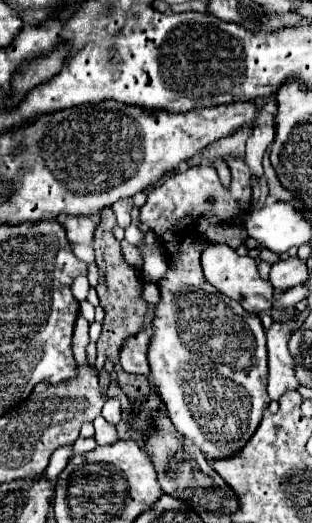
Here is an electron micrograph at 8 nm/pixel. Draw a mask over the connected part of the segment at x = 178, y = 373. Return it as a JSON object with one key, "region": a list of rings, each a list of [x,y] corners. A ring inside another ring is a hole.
{"region":[[[229,155],[225,161],[227,161],[229,167],[233,167],[233,183],[231,183],[229,187],[223,187],[223,185],[221,185],[215,167],[209,167],[209,165],[195,165],[195,167],[189,167],[187,171],[183,171],[183,173],[171,175],[163,185],[149,189],[149,191],[147,191],[147,203],[141,207],[141,215],[139,215],[141,223],[147,223],[147,225],[151,227],[151,231],[153,231],[155,235],[159,235],[159,241],[161,241],[161,245],[165,247],[167,265],[169,265],[167,271],[165,271],[165,275],[157,281],[157,287],[159,287],[159,293],[161,293],[161,301],[155,305],[155,317],[153,317],[153,321],[151,321],[153,335],[151,335],[151,345],[149,345],[149,349],[147,349],[147,357],[149,357],[149,365],[151,365],[151,383],[155,385],[155,389],[157,389],[157,393],[161,395],[163,403],[167,405],[167,413],[169,413],[173,425],[177,427],[177,431],[183,433],[187,439],[191,439],[191,441],[205,453],[207,459],[231,457],[233,453],[237,453],[237,451],[249,441],[249,437],[255,433],[255,429],[257,429],[257,425],[259,425],[259,421],[261,421],[261,417],[263,417],[263,411],[267,409],[267,405],[269,405],[269,401],[271,401],[269,395],[267,395],[267,347],[265,347],[265,329],[263,329],[263,325],[261,325],[259,315],[245,311],[237,301],[233,301],[233,299],[225,297],[223,293],[219,293],[219,291],[203,277],[203,269],[201,269],[201,251],[207,249],[207,243],[205,243],[205,241],[199,241],[199,233],[197,233],[197,229],[195,229],[197,219],[203,217],[203,215],[207,215],[207,213],[211,213],[211,215],[217,215],[217,221],[221,221],[221,225],[233,225],[233,223],[237,223],[247,211],[251,211],[251,171],[249,171],[247,163],[245,163],[243,159],[231,157],[231,155]],[[207,197],[213,197],[215,203],[211,205],[211,203],[207,201]]]}

